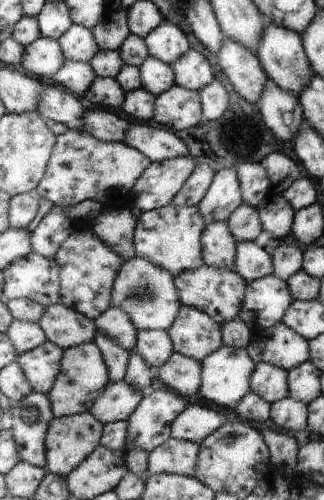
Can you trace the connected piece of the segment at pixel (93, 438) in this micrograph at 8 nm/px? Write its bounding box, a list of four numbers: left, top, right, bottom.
[47,412,105,477]

